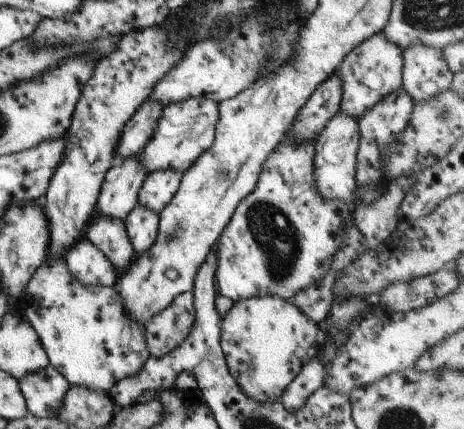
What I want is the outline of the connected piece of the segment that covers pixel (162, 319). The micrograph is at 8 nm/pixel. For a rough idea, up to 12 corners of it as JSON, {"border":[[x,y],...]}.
{"border":[[190,292],[144,325],[151,356],[188,338],[195,318]]}

